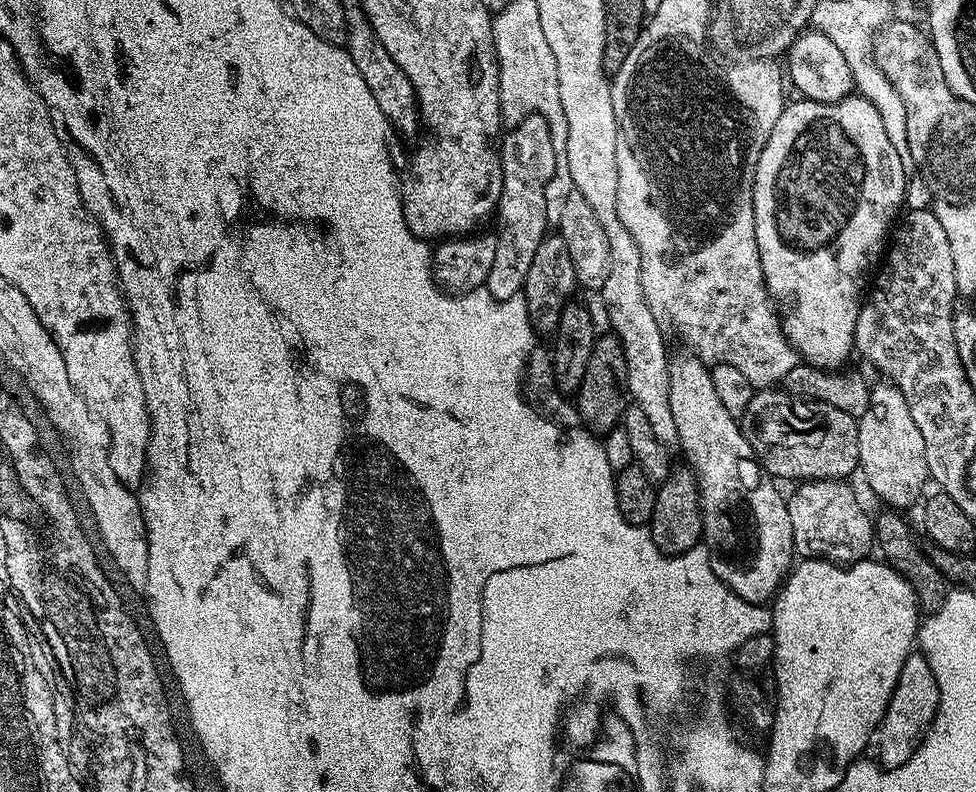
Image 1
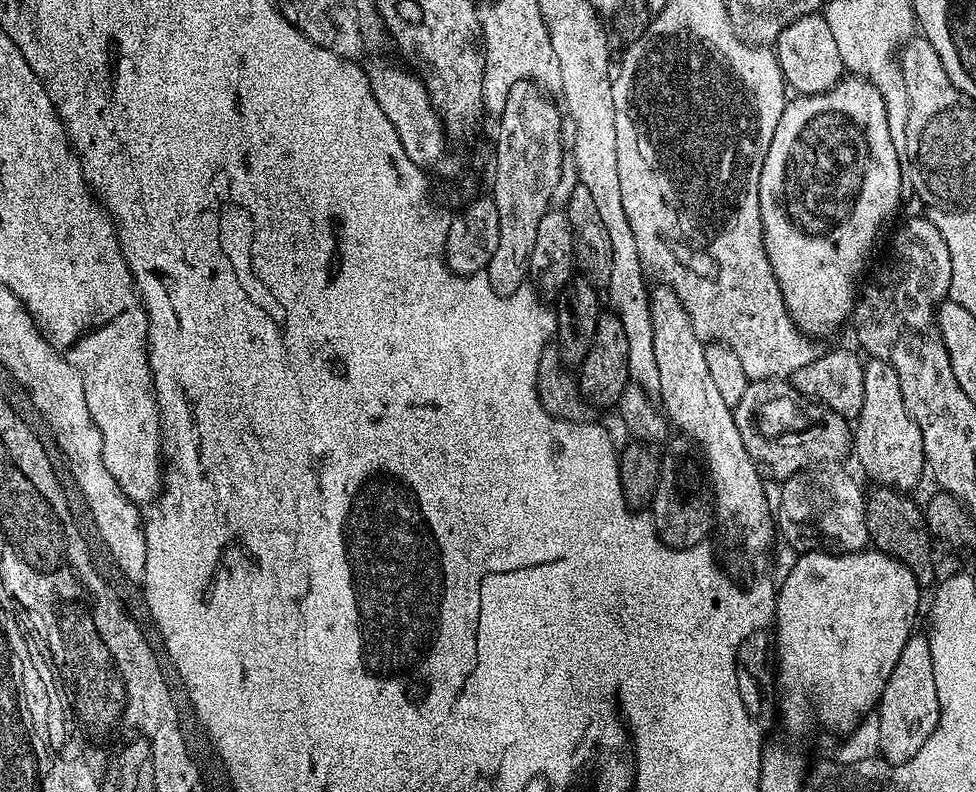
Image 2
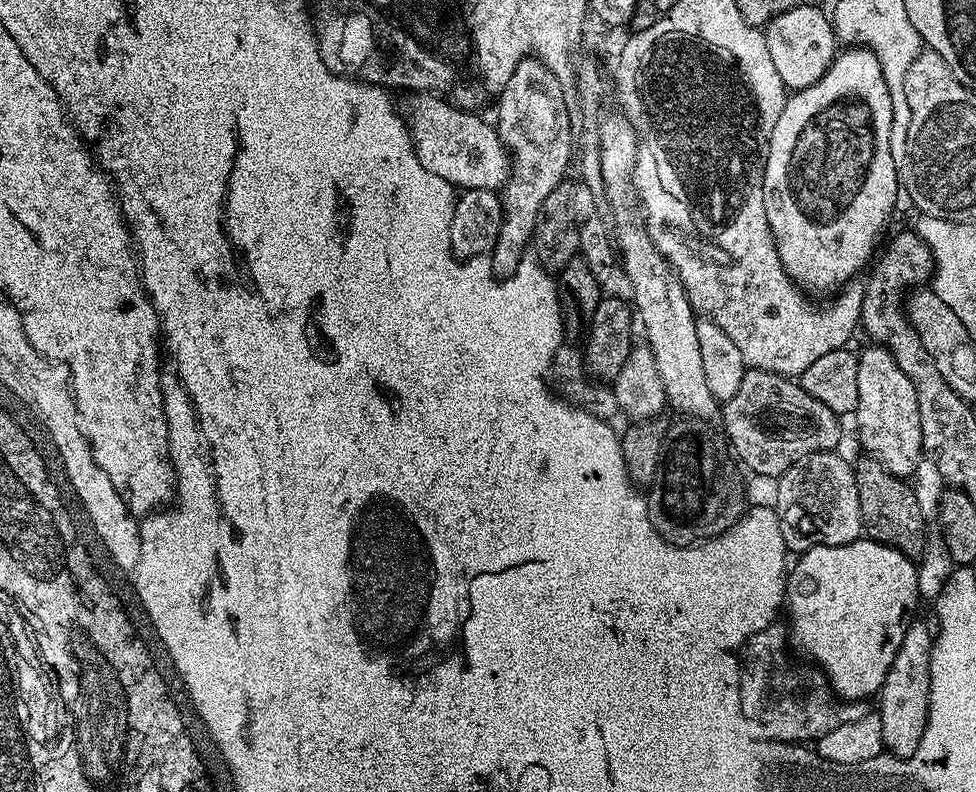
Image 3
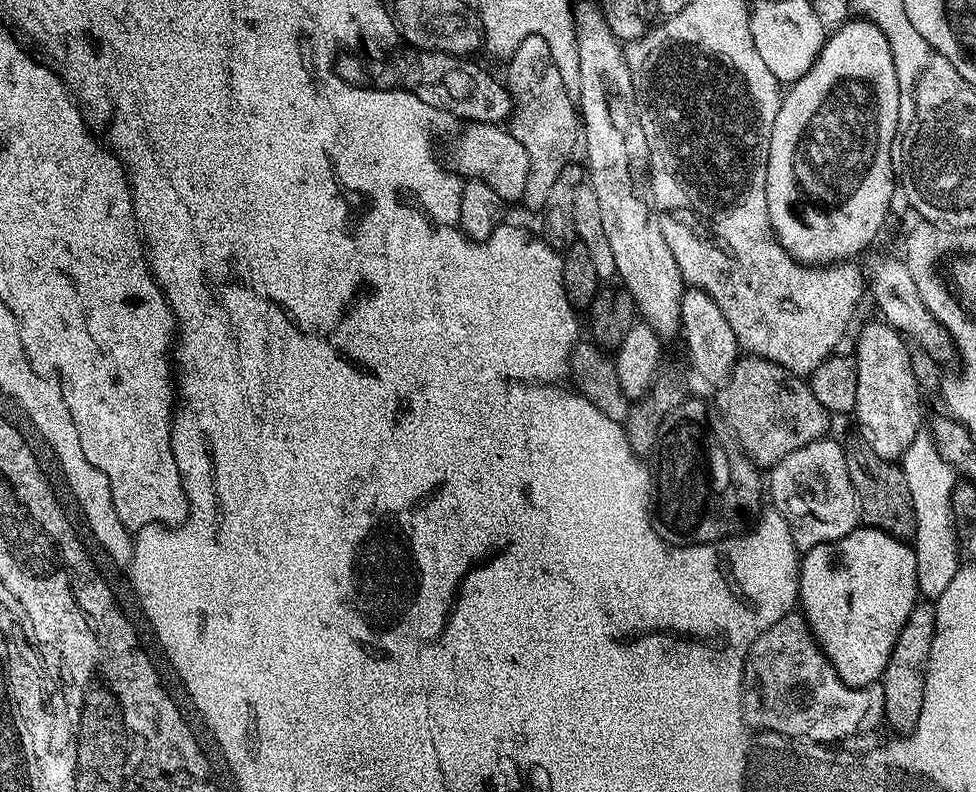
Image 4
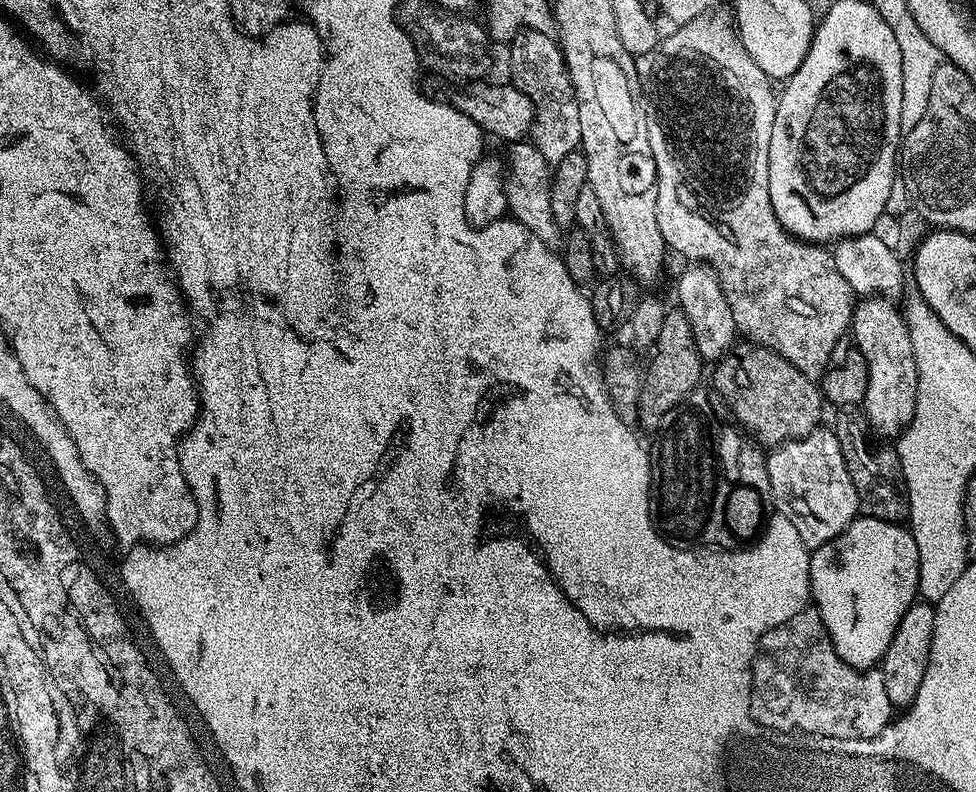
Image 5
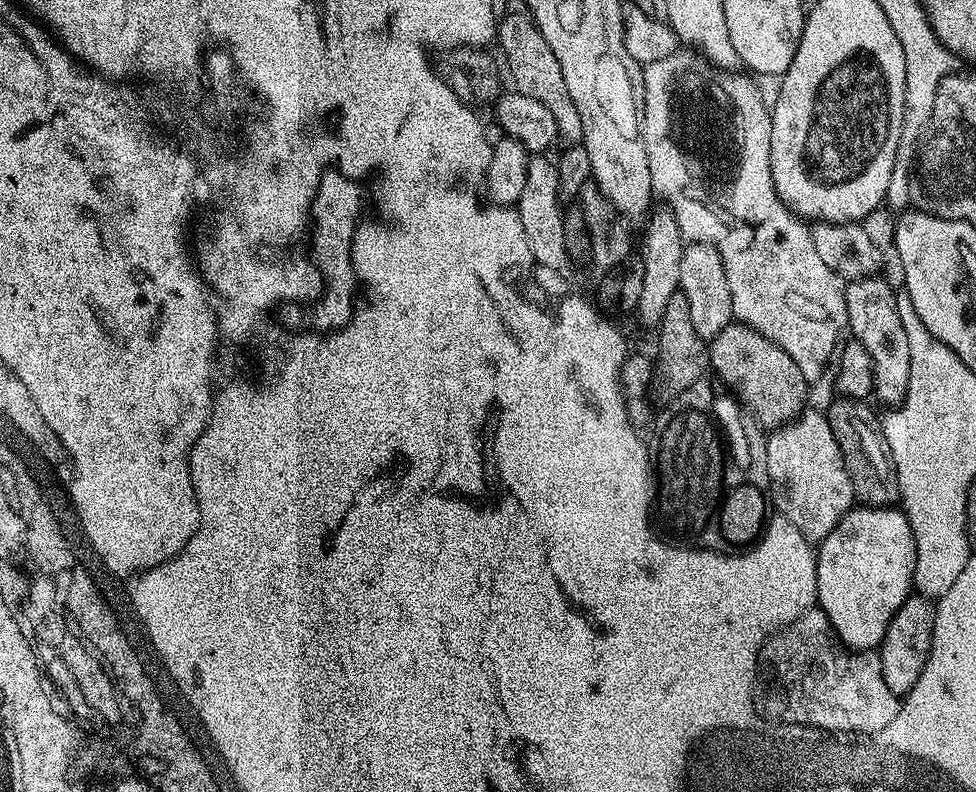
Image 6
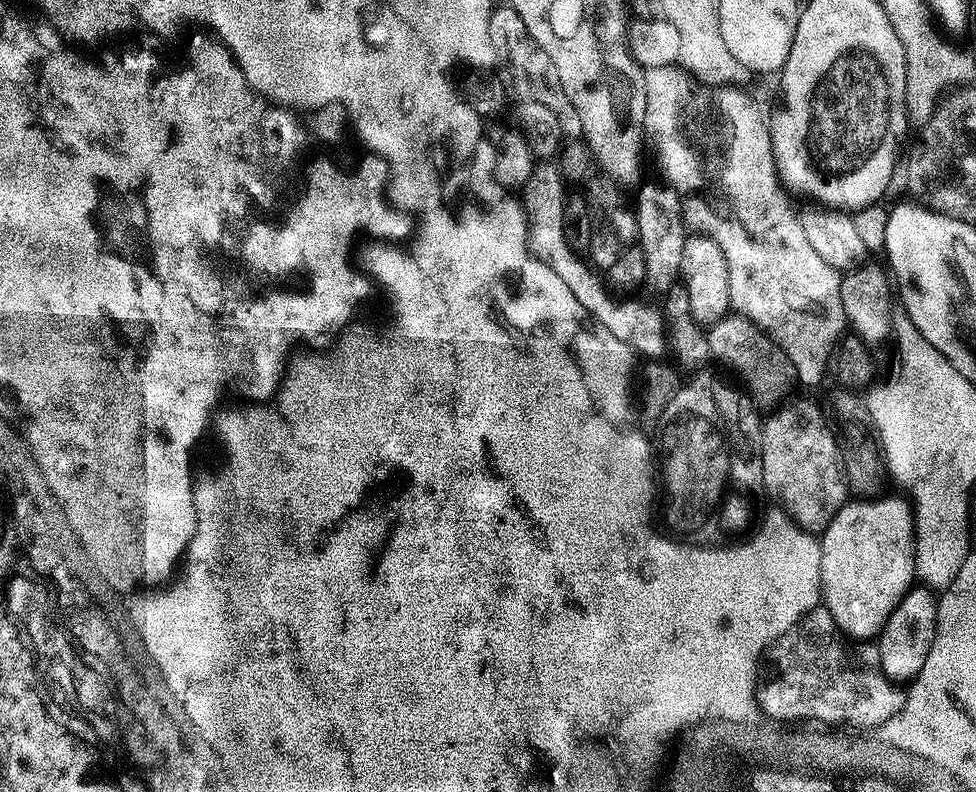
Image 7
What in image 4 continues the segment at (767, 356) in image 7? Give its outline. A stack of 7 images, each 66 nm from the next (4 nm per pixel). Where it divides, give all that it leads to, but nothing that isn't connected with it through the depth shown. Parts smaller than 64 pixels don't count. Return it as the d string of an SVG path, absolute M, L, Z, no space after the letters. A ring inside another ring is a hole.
M741 355L737 359L736 365L732 367L731 374L717 392L720 393L716 396L714 408L720 413L721 421L734 437L738 448L760 470L771 469L772 465L782 458L786 458L786 454L790 454L815 440L823 440L829 435L829 413L824 411L818 398L814 398L811 383L761 356Z

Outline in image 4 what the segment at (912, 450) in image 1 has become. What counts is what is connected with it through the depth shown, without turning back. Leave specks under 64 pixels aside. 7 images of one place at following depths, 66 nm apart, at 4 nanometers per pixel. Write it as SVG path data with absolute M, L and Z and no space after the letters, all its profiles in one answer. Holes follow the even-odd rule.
M875 318L864 329L860 332L860 337L856 340L856 352L854 351L854 359L856 361L856 369L858 370L858 398L856 399L856 410L854 413L854 419L856 424L860 427L858 432L859 439L863 440L867 444L868 449L874 453L878 458L887 460L889 462L896 462L903 457L905 450L911 446L914 442L914 438L921 435L922 428L920 428L920 380L916 377L916 372L912 369L912 356L908 353L908 348L905 337L901 333L897 332L896 329L890 327L890 325L883 319Z

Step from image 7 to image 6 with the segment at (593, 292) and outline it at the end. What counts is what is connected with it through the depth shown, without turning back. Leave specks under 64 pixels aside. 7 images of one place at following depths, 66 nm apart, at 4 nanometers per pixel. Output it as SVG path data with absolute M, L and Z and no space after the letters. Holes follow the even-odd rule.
M544 154L529 155L525 186L522 189L520 199L514 204L514 208L519 213L522 229L529 240L529 249L533 252L533 258L536 259L537 264L563 273L565 271L564 264L569 263L566 246L562 238L564 213L562 201L558 194L556 165L551 159L548 161L548 158Z

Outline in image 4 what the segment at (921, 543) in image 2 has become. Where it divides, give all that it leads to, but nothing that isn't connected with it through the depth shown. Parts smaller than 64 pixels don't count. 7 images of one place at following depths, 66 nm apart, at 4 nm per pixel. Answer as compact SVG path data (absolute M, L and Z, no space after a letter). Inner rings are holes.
M859 438L844 444L846 470L856 491L856 504L860 508L859 523L866 528L877 528L894 538L908 542L916 534L916 515L910 498L910 486L906 486L903 467L893 466L878 458Z

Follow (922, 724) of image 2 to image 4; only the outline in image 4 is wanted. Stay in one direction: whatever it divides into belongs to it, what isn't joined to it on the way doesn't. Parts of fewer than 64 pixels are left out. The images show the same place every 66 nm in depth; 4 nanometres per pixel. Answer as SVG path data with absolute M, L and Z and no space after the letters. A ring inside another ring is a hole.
M918 602L910 610L910 618L906 618L906 626L898 634L898 642L894 642L894 650L890 654L890 662L882 677L884 694L884 720L893 728L893 733L907 734L918 722L918 714L922 714L922 694L924 693L924 672L928 668L930 646L936 633L936 606L932 602Z

